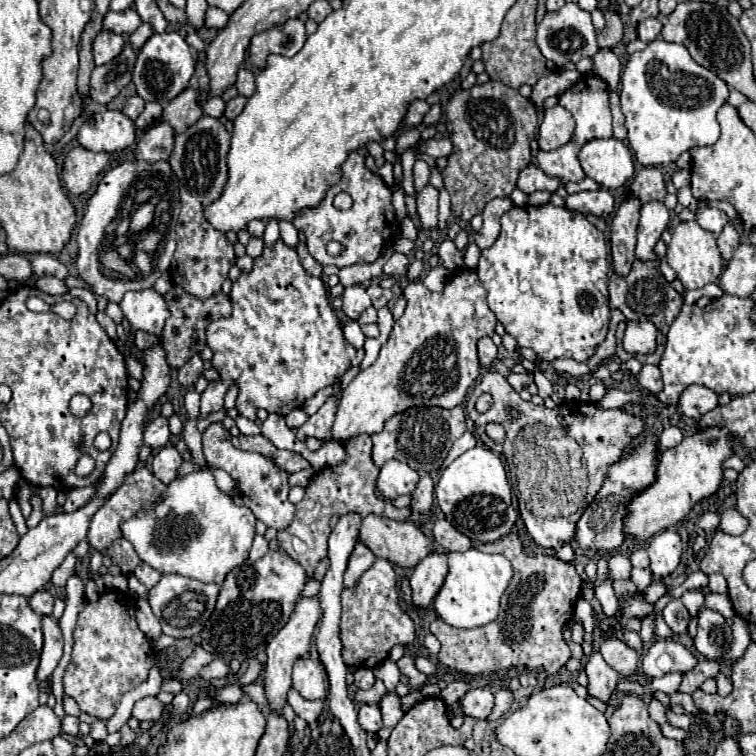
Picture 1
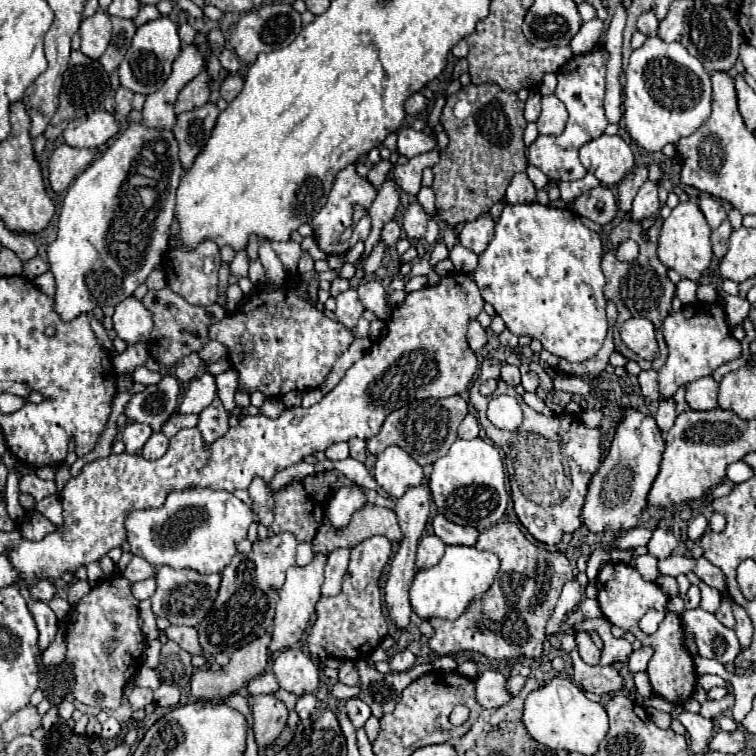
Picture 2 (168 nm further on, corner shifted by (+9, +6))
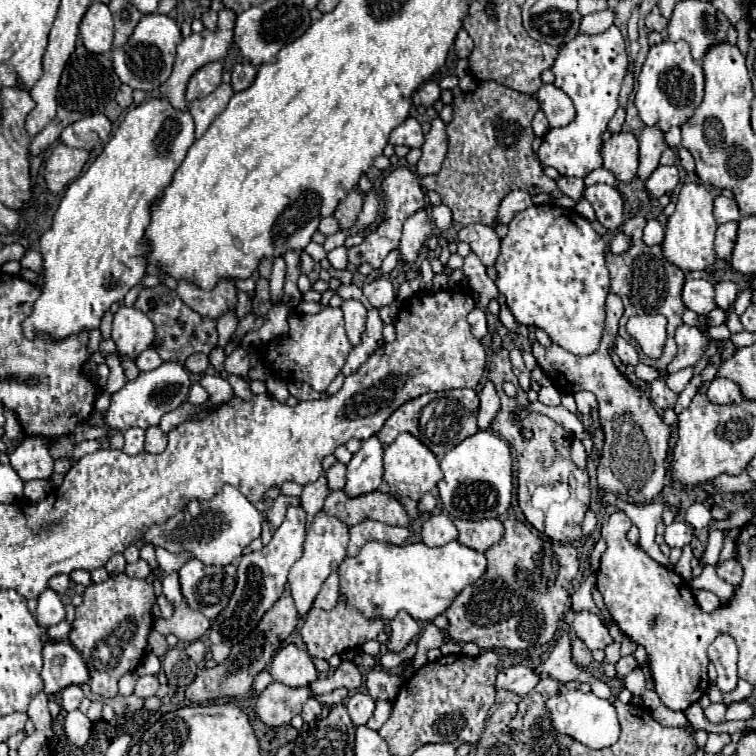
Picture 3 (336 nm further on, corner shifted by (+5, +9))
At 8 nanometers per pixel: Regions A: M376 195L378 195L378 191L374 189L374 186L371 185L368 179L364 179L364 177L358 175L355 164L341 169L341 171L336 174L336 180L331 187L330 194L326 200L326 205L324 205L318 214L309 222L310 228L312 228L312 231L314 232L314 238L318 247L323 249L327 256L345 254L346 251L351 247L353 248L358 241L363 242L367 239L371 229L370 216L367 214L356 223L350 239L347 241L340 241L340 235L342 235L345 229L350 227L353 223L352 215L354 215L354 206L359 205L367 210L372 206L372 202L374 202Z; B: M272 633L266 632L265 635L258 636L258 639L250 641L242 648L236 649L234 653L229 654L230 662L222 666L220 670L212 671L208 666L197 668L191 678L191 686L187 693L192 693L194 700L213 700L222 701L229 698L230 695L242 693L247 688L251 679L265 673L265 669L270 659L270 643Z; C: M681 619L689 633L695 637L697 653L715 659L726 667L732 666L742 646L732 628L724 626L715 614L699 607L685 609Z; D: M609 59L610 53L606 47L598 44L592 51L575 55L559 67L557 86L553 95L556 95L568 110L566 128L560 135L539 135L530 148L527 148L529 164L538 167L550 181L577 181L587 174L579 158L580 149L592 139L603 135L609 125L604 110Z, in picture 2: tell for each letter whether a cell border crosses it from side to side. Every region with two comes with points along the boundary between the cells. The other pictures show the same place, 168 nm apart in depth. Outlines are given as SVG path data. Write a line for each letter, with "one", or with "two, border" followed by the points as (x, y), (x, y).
A: one
B: one
C: one
D: one

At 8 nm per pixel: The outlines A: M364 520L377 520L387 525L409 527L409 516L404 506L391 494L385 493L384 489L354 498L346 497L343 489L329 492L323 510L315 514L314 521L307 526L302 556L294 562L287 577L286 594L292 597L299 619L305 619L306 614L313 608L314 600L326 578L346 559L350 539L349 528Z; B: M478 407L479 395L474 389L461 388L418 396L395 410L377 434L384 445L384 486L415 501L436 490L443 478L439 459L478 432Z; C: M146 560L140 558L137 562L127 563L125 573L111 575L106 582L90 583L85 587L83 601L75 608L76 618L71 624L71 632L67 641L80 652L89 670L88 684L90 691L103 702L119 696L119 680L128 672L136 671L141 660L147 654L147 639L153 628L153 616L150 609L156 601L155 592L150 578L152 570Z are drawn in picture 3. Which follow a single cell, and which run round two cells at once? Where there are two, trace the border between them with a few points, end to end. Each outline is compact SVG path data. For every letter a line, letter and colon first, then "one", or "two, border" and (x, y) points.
A: two, border (322, 510), (339, 519), (348, 529)
B: two, border (384, 446), (389, 444), (400, 433), (406, 431), (419, 439), (438, 459)
C: two, border (124, 573), (132, 577), (149, 579)

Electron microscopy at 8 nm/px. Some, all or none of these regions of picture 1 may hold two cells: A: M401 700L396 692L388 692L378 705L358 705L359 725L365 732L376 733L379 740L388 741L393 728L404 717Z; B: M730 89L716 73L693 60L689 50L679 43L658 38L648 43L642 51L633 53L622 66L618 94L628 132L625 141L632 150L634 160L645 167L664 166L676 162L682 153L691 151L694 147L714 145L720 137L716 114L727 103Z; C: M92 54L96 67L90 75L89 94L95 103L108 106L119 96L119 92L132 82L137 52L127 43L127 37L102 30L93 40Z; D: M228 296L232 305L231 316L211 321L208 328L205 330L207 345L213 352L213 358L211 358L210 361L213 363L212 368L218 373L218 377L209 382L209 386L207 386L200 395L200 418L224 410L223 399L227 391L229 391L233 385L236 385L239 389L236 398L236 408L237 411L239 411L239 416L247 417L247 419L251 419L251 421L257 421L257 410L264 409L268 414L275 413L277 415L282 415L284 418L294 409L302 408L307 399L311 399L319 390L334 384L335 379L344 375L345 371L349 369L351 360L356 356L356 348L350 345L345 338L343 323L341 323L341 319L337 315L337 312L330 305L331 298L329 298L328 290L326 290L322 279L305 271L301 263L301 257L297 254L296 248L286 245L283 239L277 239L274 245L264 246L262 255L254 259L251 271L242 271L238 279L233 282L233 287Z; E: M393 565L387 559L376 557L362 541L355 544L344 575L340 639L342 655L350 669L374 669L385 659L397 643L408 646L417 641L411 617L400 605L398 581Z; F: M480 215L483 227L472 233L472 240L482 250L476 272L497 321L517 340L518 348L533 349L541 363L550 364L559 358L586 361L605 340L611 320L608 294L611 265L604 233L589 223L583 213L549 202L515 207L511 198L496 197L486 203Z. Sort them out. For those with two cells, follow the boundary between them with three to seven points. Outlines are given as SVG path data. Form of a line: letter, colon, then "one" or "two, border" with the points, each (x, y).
A: two, border (377, 706), (380, 708), (381, 713), (381, 724), (377, 733)
B: one
C: two, border (127, 43), (111, 60), (96, 66)
D: one
E: two, border (376, 557), (353, 584), (344, 588)
F: two, border (514, 207), (500, 218), (498, 236), (488, 247), (482, 250)

